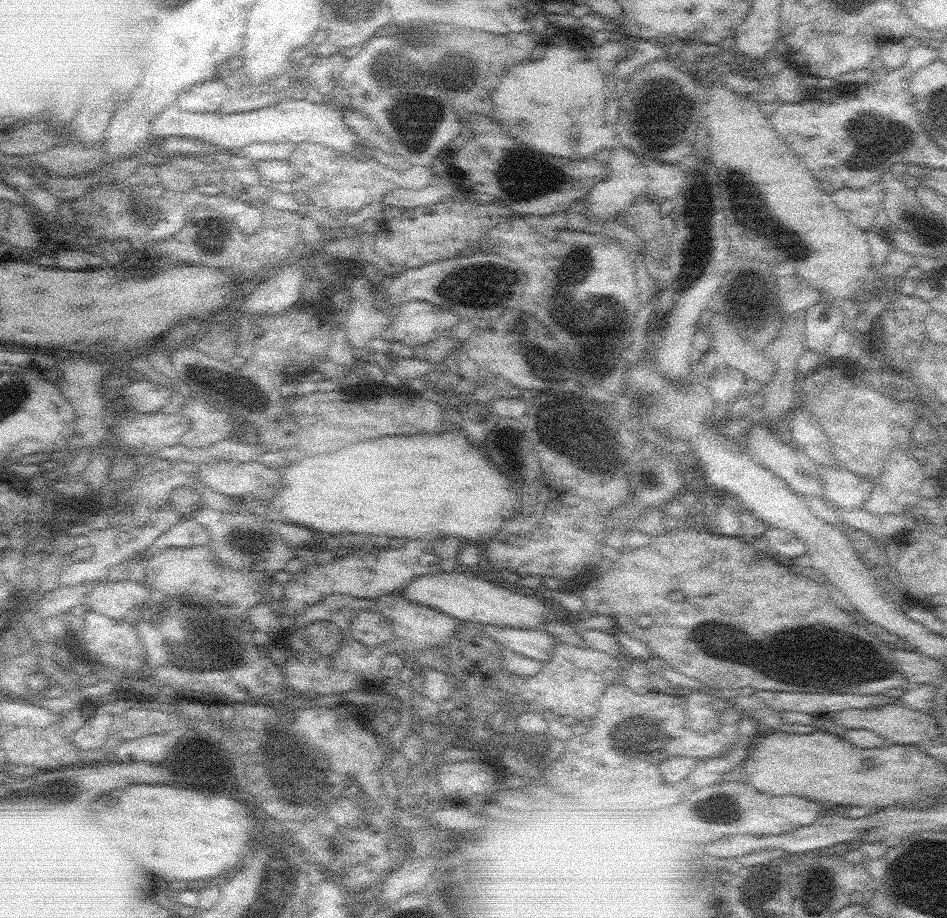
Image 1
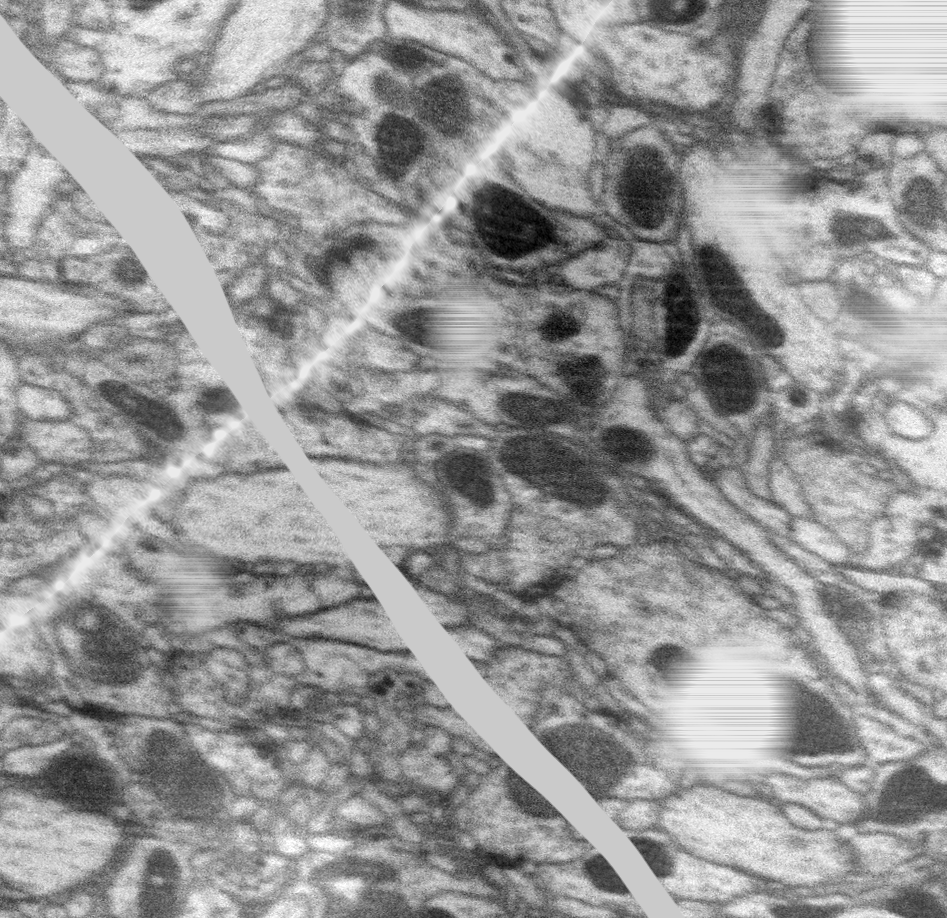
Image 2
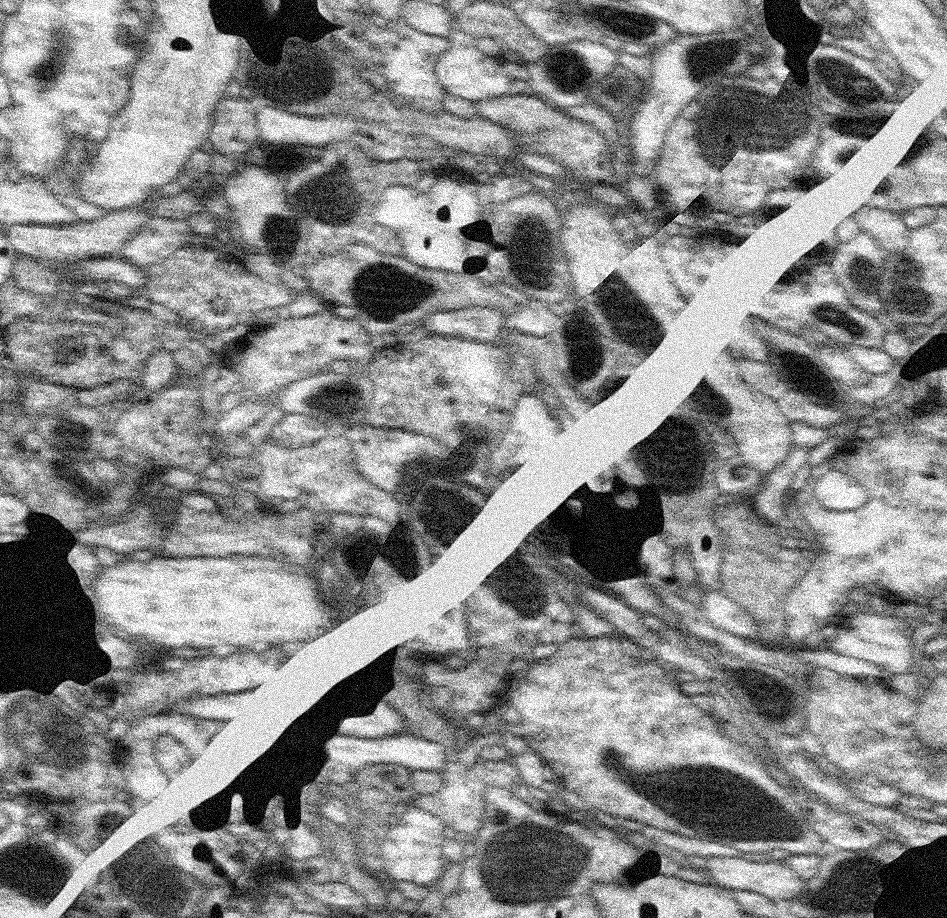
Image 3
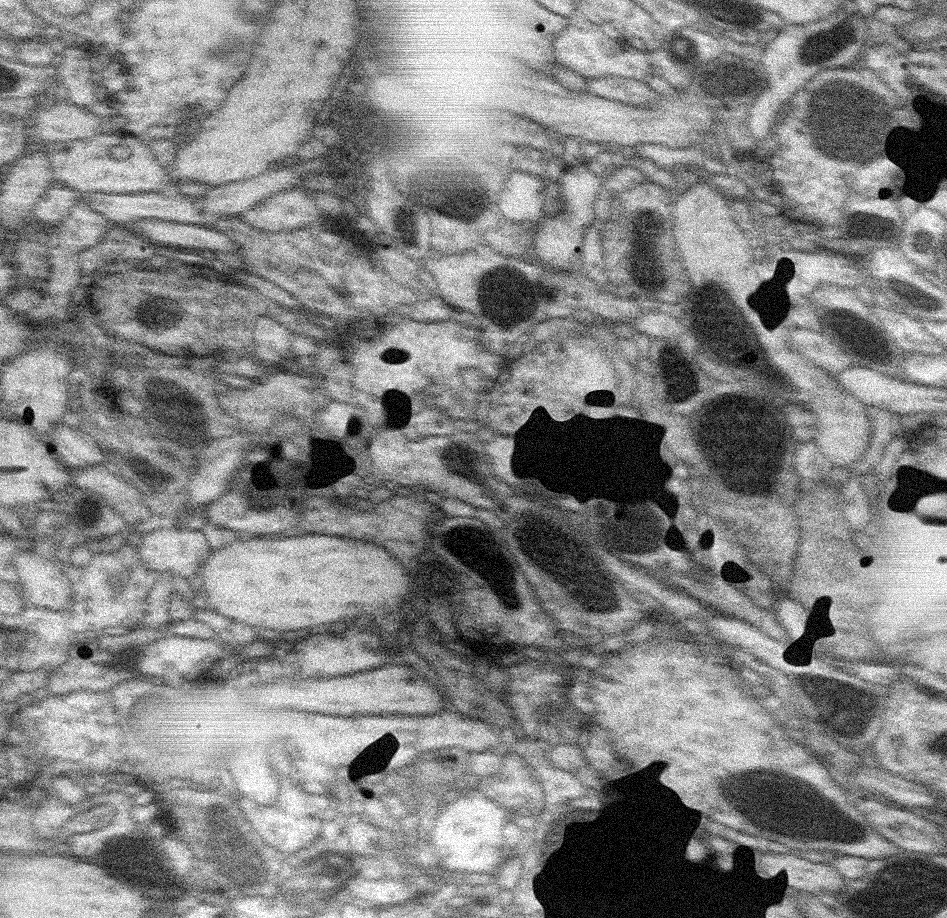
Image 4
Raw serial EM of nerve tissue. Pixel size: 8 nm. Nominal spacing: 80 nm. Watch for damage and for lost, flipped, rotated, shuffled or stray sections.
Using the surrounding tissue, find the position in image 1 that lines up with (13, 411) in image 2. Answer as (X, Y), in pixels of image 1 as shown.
(98, 409)

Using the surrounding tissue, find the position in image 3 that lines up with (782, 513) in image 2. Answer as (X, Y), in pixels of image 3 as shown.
(706, 594)

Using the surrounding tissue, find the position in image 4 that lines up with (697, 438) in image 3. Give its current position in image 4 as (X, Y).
(766, 422)

